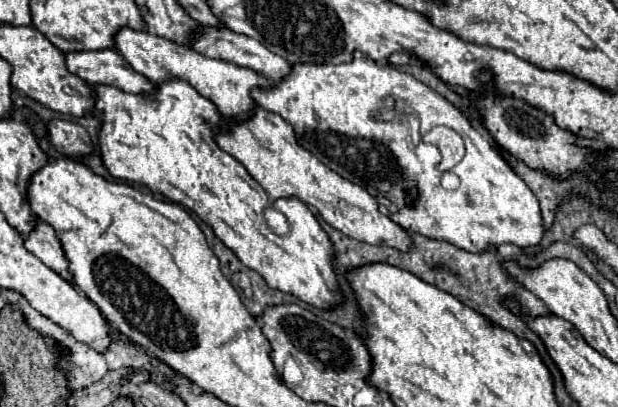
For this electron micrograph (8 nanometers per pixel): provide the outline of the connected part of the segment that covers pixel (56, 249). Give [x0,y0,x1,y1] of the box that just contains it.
[25,221,73,283]

